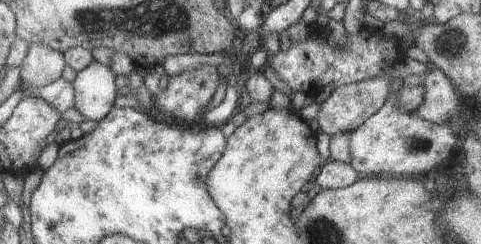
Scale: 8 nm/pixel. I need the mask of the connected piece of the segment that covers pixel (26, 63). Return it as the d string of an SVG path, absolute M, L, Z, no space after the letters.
M32 41L21 64L20 80L29 88L40 88L62 78L66 65L62 52Z

